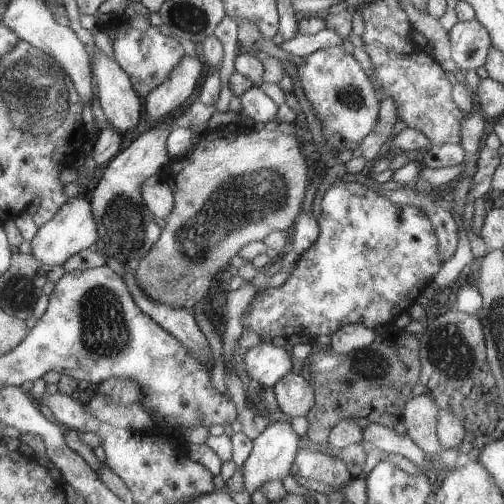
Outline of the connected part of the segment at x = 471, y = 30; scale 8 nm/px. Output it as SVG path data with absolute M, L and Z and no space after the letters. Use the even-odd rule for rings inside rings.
M478 19L458 21L449 31L451 55L462 73L484 66L493 42L485 26Z

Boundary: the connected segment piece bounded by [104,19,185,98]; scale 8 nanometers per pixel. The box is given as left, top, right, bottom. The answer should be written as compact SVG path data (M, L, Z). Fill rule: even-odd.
M125 19L118 22L116 26L104 30L113 40L115 50L115 61L122 67L122 70L130 77L134 90L144 98L150 94L154 88L164 82L170 71L182 60L185 55L184 48L180 40L167 37L160 32L159 27L150 26L148 30L142 32L132 28ZM115 28L119 30L116 31Z

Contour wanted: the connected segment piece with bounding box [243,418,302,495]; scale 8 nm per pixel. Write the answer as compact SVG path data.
M290 418L270 422L264 432L253 440L253 449L244 465L244 482L246 492L251 495L266 481L282 479L290 474L293 462L299 451L302 438L292 428Z

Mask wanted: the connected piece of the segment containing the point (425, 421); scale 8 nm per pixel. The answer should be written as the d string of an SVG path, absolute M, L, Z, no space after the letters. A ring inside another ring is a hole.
M424 394L406 403L401 418L406 425L408 436L431 457L438 456L442 451L437 435L439 411L440 408L430 396Z

